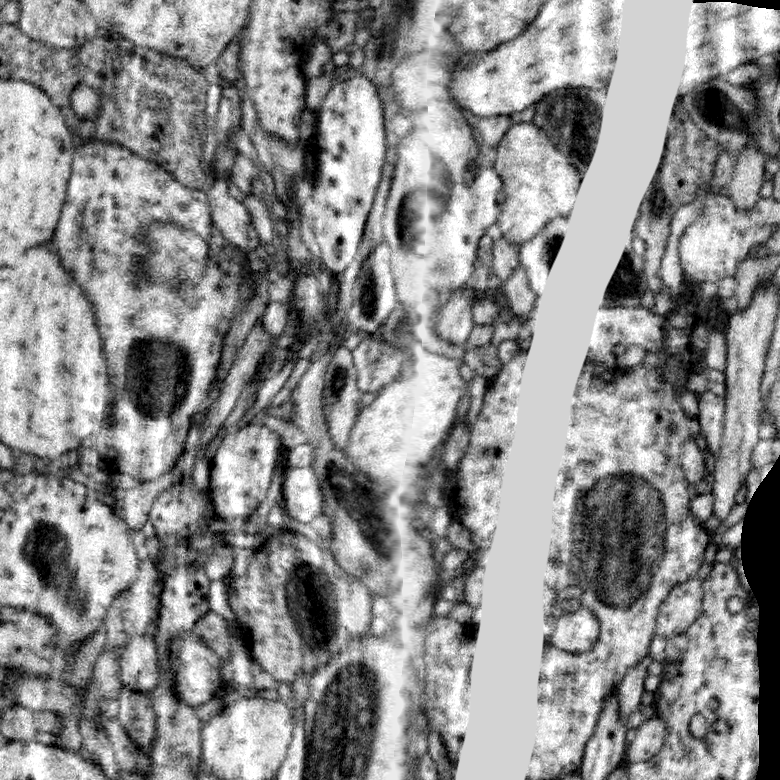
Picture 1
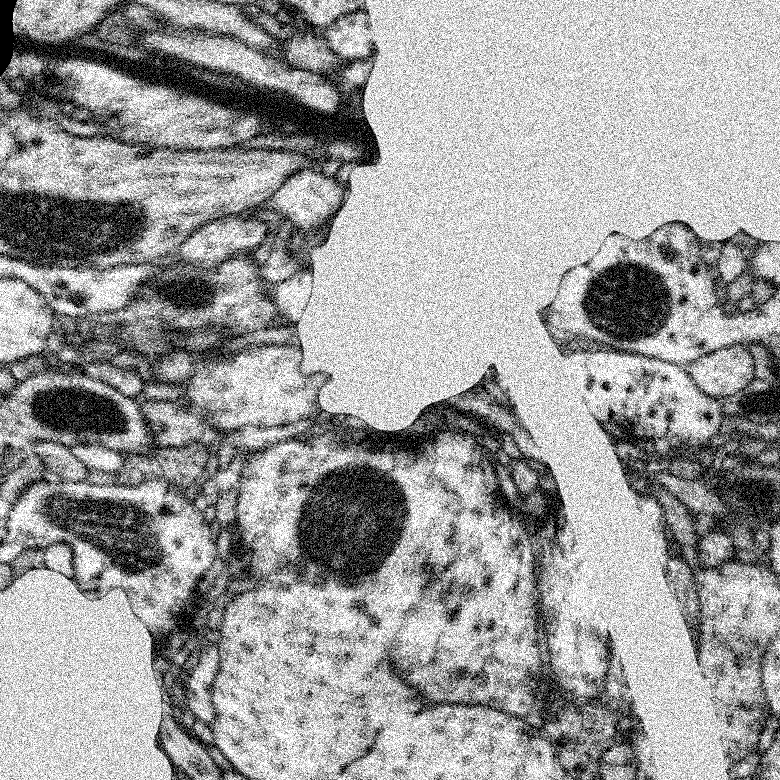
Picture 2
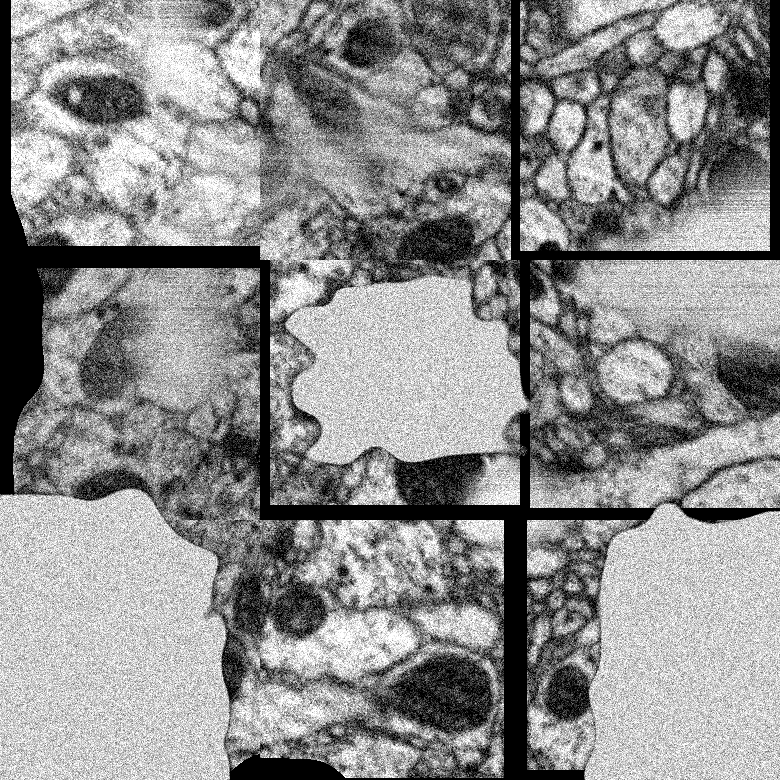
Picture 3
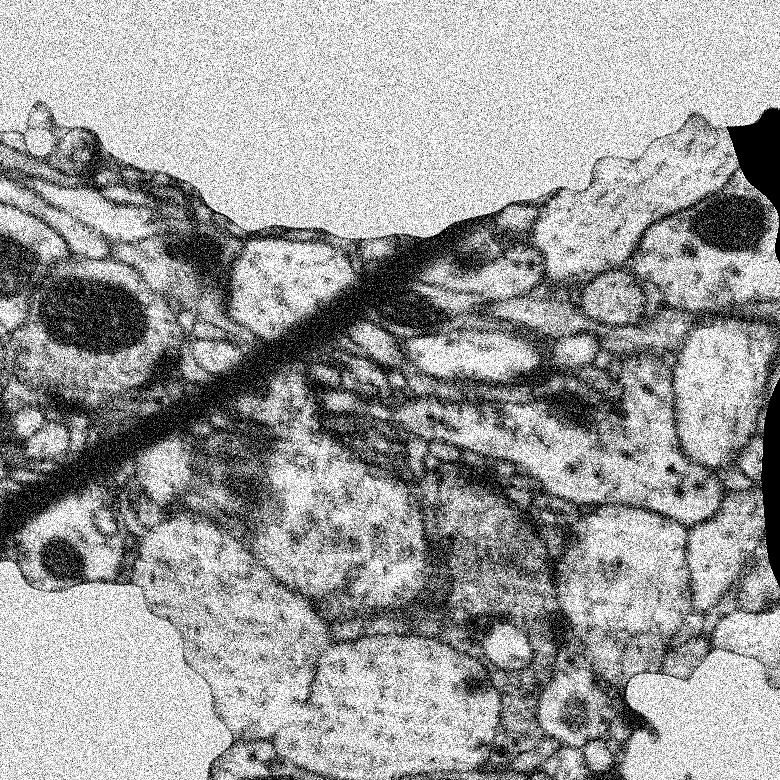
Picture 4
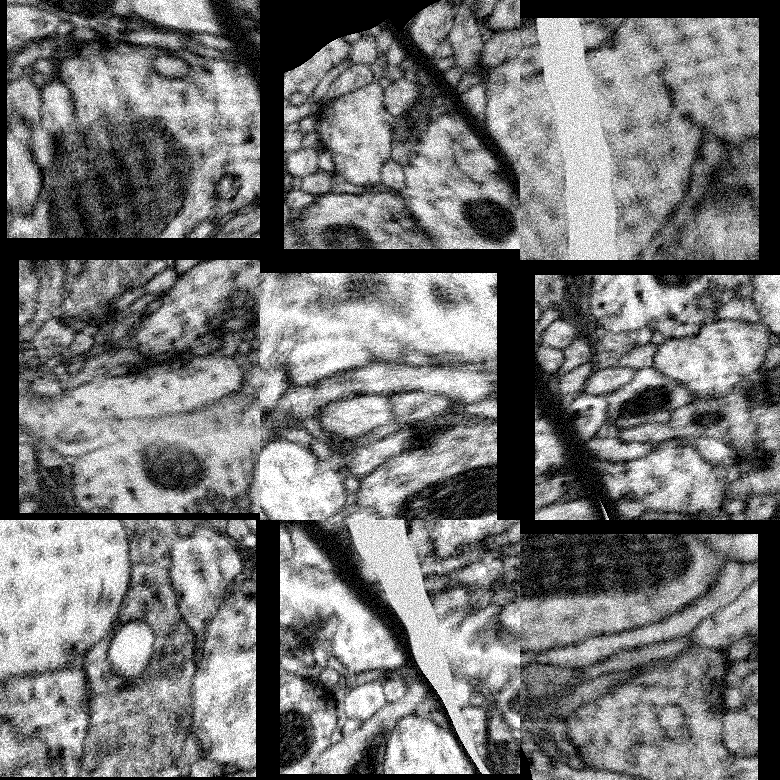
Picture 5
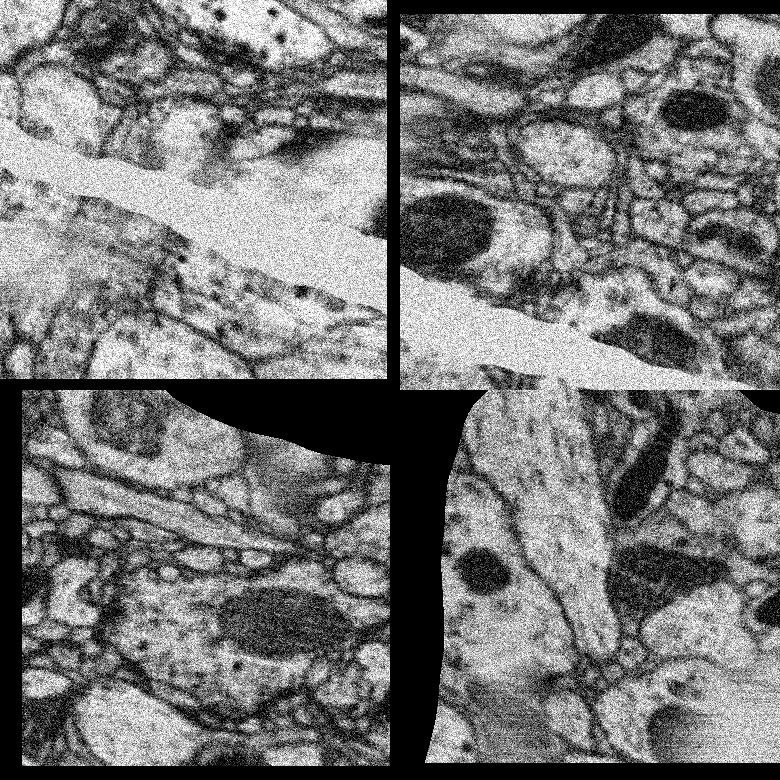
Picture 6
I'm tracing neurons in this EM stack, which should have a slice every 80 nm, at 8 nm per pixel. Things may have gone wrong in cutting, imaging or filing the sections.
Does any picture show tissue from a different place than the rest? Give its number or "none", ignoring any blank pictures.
3

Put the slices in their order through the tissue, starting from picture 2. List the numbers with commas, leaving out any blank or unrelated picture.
2, 6, 1, 5, 4

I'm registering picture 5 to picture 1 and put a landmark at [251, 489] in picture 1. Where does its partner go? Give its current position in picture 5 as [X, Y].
[353, 654]

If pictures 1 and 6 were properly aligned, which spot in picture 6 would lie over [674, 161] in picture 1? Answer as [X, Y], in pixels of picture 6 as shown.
[676, 543]

